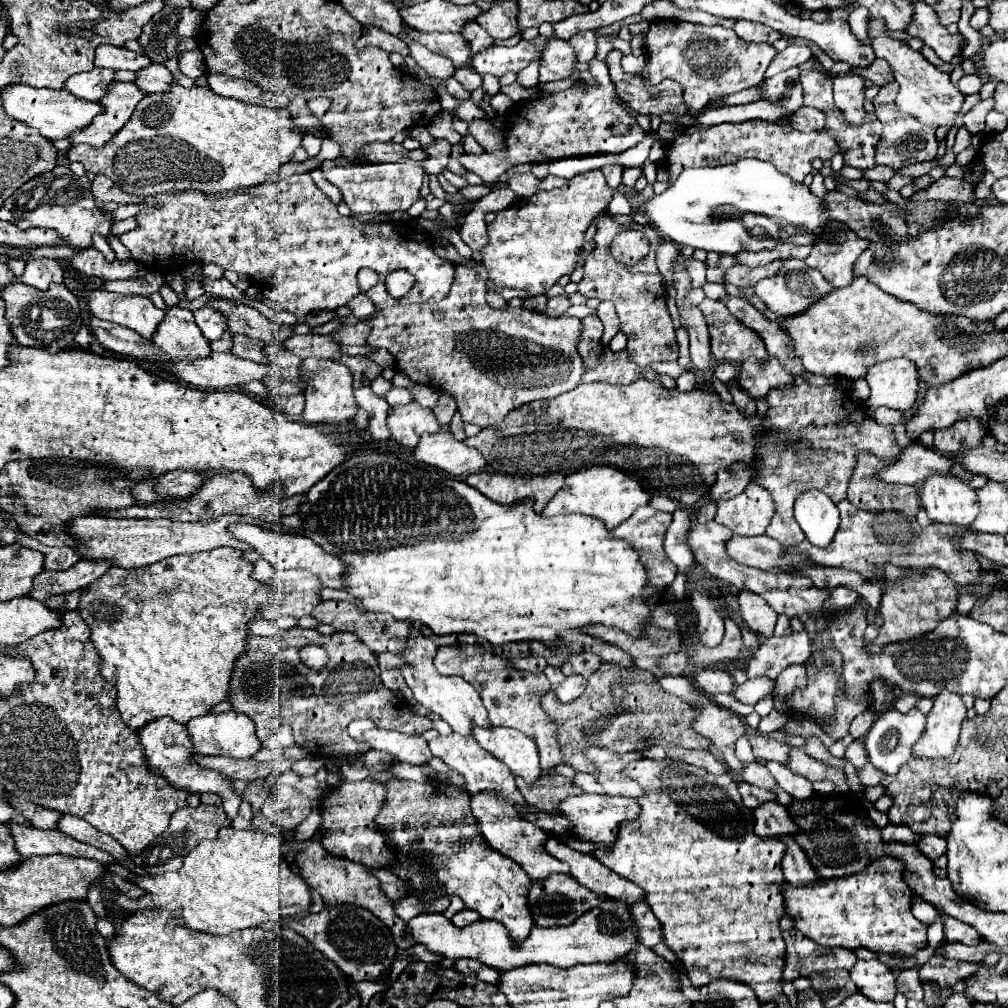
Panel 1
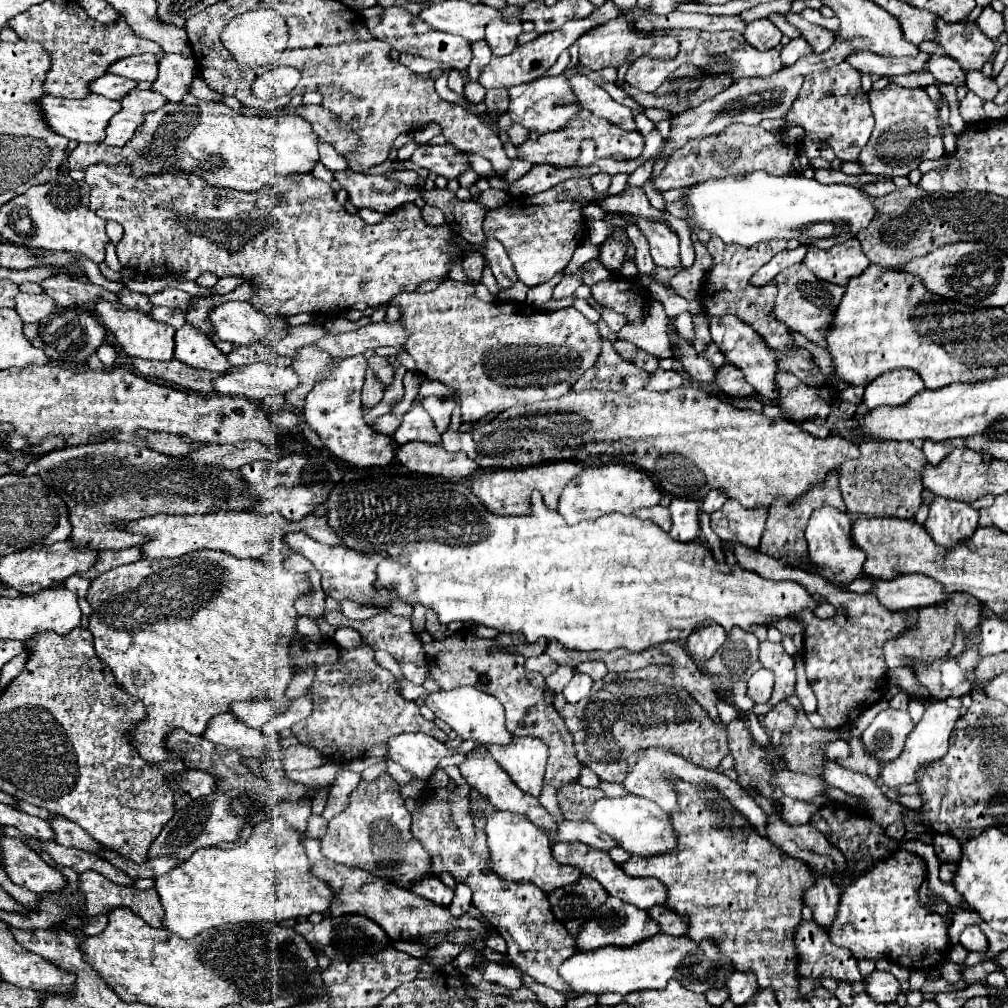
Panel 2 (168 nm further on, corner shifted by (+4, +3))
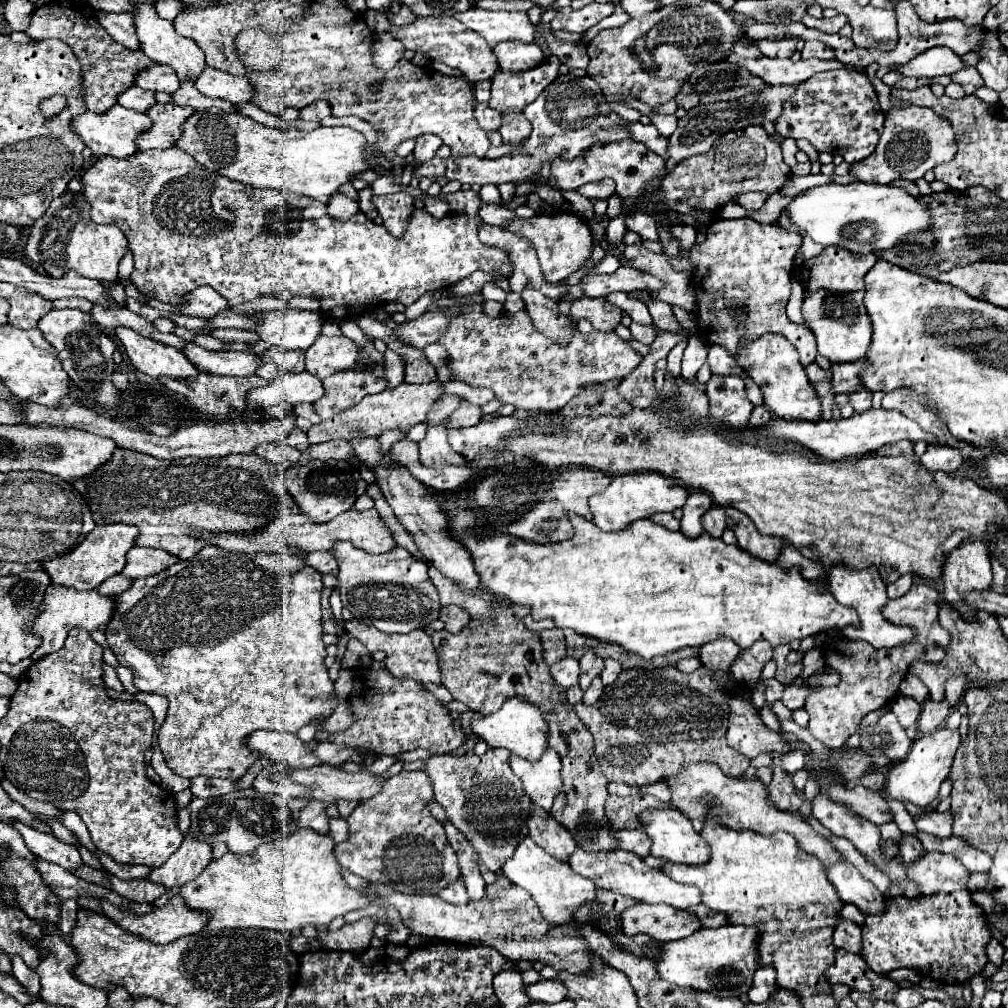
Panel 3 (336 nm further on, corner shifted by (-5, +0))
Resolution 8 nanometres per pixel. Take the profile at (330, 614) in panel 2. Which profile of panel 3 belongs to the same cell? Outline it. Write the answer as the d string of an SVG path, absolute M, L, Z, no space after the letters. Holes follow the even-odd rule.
M351 619L351 621L345 621L343 623L345 631L359 639L367 649L375 651L385 651L387 653L387 661L385 661L385 667L395 675L395 677L409 677L413 681L419 681L419 683L441 683L441 675L439 675L439 665L437 665L437 653L435 653L435 647L431 643L431 637L423 631L423 629L415 629L415 631L409 631L405 635L389 635L389 633L379 633L377 629L365 625L363 621L359 619Z

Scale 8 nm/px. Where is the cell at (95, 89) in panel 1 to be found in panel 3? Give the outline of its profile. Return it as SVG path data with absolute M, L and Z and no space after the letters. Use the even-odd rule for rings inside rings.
M137 85L123 91L121 97L117 97L117 101L119 101L119 105L123 105L127 109L135 109L139 113L145 113L155 103L153 91L145 91L145 89L137 87Z

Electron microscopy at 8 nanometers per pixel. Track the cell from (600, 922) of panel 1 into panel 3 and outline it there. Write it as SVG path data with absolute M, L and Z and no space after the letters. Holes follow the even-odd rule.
M637 903L621 915L621 927L627 937L649 935L657 941L675 941L695 933L699 921L691 911L673 909L669 905Z

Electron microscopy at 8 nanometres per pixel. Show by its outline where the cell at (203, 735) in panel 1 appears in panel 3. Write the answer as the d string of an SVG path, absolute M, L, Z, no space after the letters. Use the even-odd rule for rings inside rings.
M255 731L245 741L247 741L247 747L259 757L283 761L291 769L319 765L319 759L313 755L313 751L305 743L301 743L301 739L293 733Z

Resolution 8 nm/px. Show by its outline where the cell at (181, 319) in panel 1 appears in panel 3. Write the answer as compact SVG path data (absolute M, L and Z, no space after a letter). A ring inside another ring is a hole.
M189 343L185 349L185 357L199 369L213 375L253 375L255 369L261 365L261 359L253 353L239 353L239 351L209 351L199 347L197 343Z

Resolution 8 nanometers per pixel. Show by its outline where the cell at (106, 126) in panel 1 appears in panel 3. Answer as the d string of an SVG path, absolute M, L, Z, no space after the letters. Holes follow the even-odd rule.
M157 103L149 109L149 117L153 125L137 137L137 149L167 149L173 147L175 139L181 135L181 123L193 113L189 107L179 107L175 103Z

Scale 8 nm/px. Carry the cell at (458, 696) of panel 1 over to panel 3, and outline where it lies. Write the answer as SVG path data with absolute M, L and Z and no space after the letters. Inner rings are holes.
M517 697L505 701L505 705L499 711L473 719L471 731L479 735L489 747L505 747L529 761L537 761L541 753L547 749L547 723L543 721L541 711L535 705L521 701Z

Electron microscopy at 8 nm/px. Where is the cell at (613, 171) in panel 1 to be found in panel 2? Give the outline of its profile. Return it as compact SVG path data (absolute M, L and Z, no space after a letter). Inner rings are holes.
M596 174L590 178L590 184L592 184L592 190L596 190L598 194L604 194L610 186L610 174Z

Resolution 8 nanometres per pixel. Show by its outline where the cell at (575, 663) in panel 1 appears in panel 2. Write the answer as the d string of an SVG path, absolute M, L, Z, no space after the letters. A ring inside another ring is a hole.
M598 660L582 662L582 664L578 664L576 670L578 670L578 672L584 672L584 674L588 674L588 676L592 676L594 680L602 680L602 678L608 674L606 664L604 664L604 662L598 662Z

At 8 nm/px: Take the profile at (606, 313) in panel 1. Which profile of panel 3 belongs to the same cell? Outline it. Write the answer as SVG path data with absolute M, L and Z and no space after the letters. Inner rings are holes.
M631 323L631 325L629 325L629 331L631 331L631 335L633 335L635 341L641 341L641 343L645 343L645 345L651 345L653 339L655 339L655 331L653 331L651 327L647 327L647 325Z

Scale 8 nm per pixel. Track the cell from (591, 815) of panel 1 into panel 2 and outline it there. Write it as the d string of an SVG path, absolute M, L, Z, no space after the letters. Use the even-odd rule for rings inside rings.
M634 794L620 796L620 798L604 798L604 800L598 800L588 810L588 818L600 830L614 836L622 844L622 848L628 850L630 854L656 856L656 854L666 854L666 852L678 850L678 834L672 826L672 820L652 800L646 800L646 798L640 798Z

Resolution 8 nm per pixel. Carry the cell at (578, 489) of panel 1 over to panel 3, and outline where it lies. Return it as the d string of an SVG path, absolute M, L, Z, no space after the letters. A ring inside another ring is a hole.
M627 473L627 475L611 477L611 483L603 493L591 495L589 509L593 513L593 523L599 529L619 531L625 529L631 521L647 519L659 511L673 511L677 507L683 507L687 495L689 491L683 485L661 473Z

